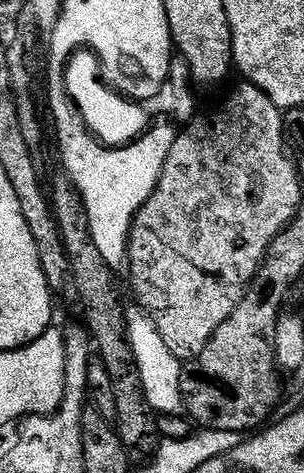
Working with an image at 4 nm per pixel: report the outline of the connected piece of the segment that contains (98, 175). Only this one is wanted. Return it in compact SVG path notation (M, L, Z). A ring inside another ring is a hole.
M57 144L61 162L67 167L64 168L66 175L71 177L83 199L87 220L97 226L91 241L97 250L101 250L101 258L105 258L108 266L118 269L127 259L127 232L131 219L155 189L163 164L147 152L147 148L155 148L155 144L135 144L135 148L127 148L127 152L99 152L99 148L91 152L91 148L95 148L95 144ZM67 148L75 148L75 152L67 152Z

